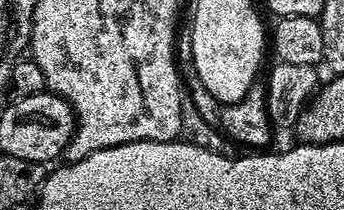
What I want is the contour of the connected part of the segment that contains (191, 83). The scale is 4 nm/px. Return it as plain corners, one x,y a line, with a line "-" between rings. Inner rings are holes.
181,24
177,27
177,39
173,45
173,52
177,56
177,69
181,71
181,80
184,89
195,100
195,108
199,108
199,116
207,120
216,130
221,131
230,142
241,148
265,148
275,135
275,127
267,112
267,100
265,99
265,86
255,84
238,102
220,102
203,88
203,80
199,80
199,72
195,72
195,60
191,52
192,25

